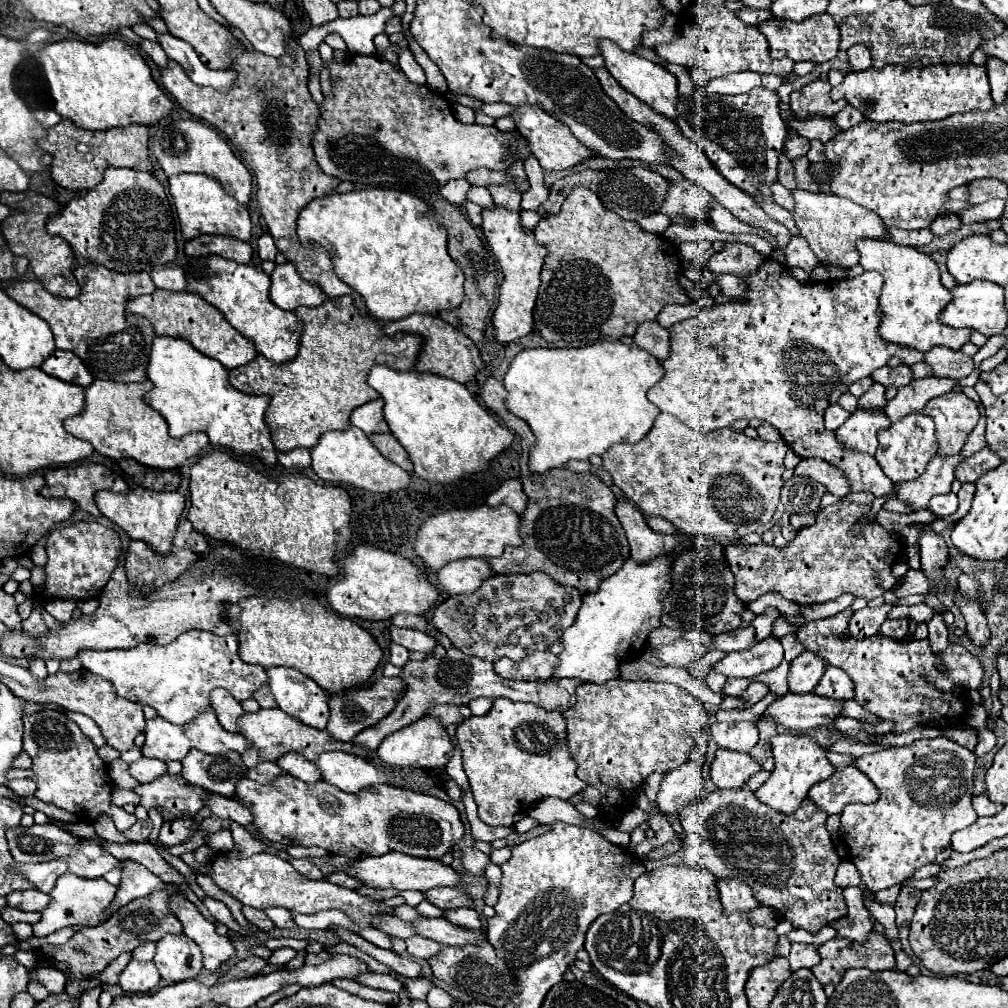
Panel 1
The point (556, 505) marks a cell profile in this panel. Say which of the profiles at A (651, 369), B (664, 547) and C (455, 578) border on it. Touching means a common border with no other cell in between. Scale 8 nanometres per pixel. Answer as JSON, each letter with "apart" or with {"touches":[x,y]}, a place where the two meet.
{"A":{"touches":[536,472]},"B":{"touches":[623,528]},"C":{"touches":[489,565]}}

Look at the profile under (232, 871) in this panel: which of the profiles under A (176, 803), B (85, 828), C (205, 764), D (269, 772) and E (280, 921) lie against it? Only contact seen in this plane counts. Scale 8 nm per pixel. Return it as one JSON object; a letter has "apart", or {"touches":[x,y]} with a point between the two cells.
{"A":"apart","B":"apart","C":"apart","D":"apart","E":{"touches":[277,906]}}

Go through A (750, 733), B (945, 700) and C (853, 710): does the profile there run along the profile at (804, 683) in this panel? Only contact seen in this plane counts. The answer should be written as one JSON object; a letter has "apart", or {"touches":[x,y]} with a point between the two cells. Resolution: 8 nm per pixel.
{"A":"apart","B":{"touches":[818,653]},"C":"apart"}

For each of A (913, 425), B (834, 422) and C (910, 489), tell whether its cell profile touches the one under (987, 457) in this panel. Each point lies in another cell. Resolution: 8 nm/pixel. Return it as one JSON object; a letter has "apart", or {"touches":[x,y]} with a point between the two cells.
{"A":"apart","B":"apart","C":{"touches":[956,466]}}

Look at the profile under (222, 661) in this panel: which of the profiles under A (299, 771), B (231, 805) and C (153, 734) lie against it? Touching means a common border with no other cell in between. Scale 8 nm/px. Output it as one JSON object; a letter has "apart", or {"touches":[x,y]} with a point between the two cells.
{"A":"apart","B":"apart","C":{"touches":[183,723]}}

